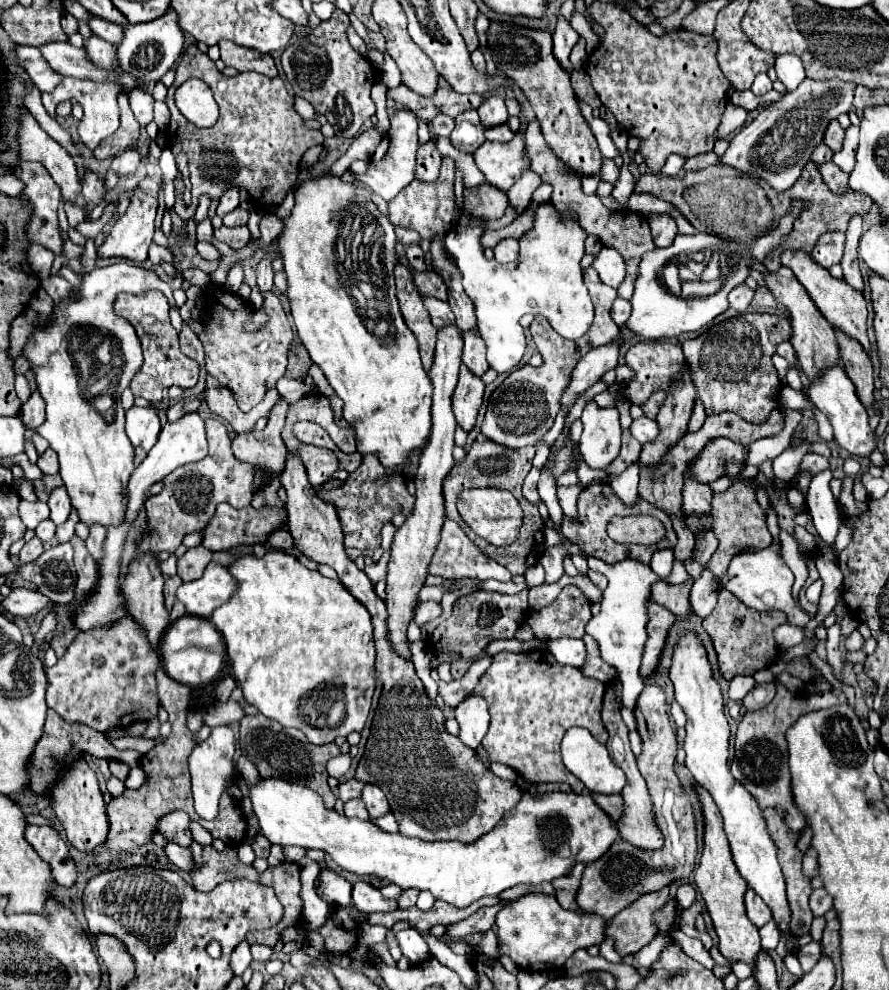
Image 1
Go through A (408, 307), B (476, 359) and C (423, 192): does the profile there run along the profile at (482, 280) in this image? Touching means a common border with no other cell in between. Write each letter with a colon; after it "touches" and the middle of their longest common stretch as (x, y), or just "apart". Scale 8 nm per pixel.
A: apart
B: touches (485, 346)
C: touches (450, 230)

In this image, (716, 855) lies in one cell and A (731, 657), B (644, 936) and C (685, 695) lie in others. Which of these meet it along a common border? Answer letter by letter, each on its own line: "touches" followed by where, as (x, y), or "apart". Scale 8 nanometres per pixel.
A: apart
B: apart
C: touches (724, 832)

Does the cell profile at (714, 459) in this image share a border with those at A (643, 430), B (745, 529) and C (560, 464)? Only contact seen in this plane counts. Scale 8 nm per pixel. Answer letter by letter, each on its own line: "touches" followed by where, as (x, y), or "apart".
A: apart
B: touches (731, 462)
C: apart

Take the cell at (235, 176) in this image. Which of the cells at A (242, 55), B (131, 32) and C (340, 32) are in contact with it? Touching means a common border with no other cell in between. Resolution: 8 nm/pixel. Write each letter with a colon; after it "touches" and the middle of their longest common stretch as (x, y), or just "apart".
A: touches (259, 72)
B: touches (179, 58)
C: touches (289, 88)

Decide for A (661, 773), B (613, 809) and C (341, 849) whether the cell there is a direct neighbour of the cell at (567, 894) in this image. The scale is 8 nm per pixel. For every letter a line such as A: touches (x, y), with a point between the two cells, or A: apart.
A: touches (578, 889)
B: apart
C: touches (568, 871)

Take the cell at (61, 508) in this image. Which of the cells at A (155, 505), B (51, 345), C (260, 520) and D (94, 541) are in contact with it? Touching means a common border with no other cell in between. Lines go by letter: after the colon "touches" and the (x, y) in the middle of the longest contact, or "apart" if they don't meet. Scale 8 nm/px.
A: apart
B: touches (68, 494)
C: apart
D: apart

